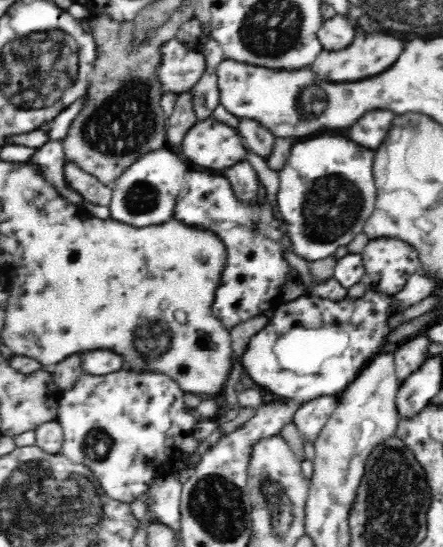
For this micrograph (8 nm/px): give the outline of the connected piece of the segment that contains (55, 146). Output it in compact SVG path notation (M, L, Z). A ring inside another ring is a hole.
M49 140L43 146L36 148L29 161L33 167L37 167L37 171L46 177L47 181L50 181L51 185L54 185L64 197L68 198L68 201L78 207L85 202L79 197L79 194L75 193L75 190L69 188L69 184L63 178L66 160L61 140Z

